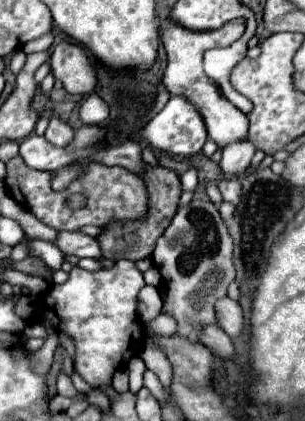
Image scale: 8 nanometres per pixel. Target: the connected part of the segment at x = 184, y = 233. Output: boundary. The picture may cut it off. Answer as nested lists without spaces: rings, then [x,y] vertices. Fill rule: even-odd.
[[[191,200],[181,206],[167,230],[157,238],[151,258],[167,288],[163,310],[171,312],[181,324],[177,332],[193,334],[193,324],[217,324],[213,306],[217,298],[227,296],[227,286],[235,280],[233,238],[227,232],[217,206],[211,200]]]

